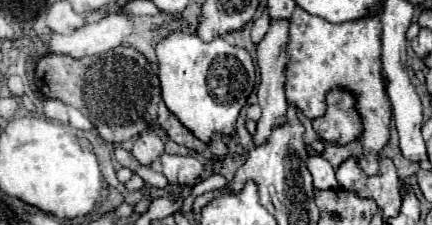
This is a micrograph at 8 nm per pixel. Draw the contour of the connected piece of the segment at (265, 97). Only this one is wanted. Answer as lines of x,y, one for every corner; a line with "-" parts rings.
270,22
270,30
264,40
258,44
258,66
260,66
260,86
258,86
258,104
262,108
262,118
258,120
258,130
254,134
254,144
266,144
270,132
278,124
286,124
286,98
284,98
284,66
286,66
286,40
288,40
288,22

